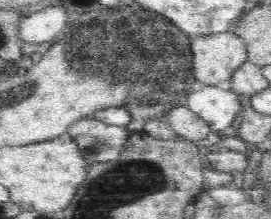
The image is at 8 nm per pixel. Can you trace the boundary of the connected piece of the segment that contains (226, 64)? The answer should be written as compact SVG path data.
M227 32L191 38L192 74L200 86L227 86L235 70L248 60L245 41Z

